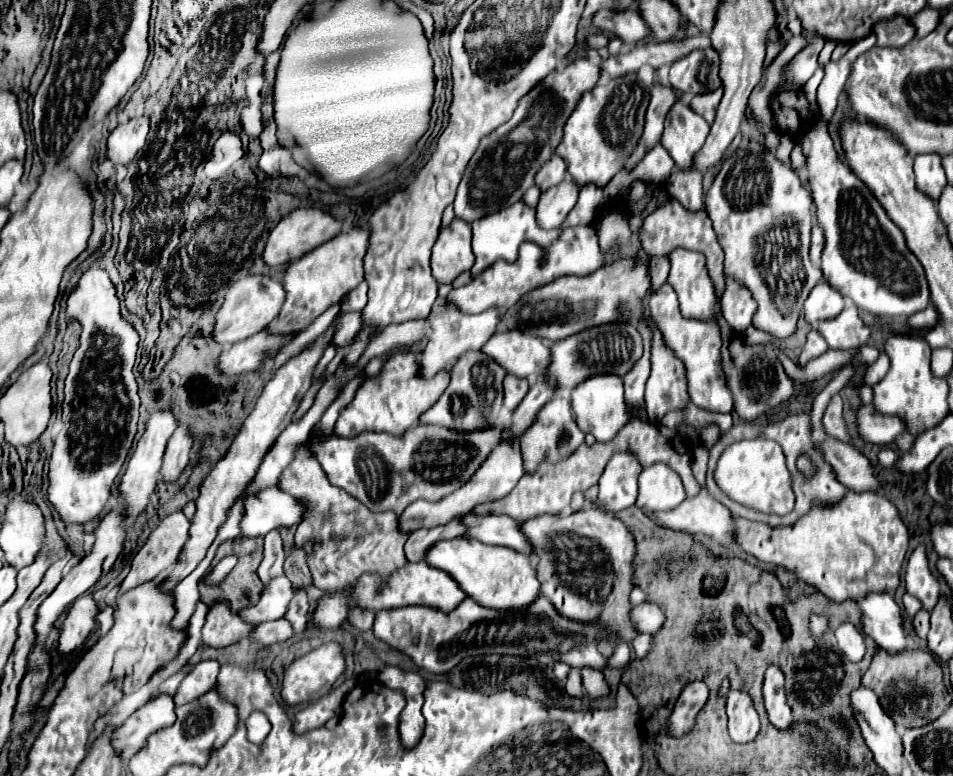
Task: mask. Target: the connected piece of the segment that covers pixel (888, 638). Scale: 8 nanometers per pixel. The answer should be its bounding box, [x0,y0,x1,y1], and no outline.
[858,592,906,652]

